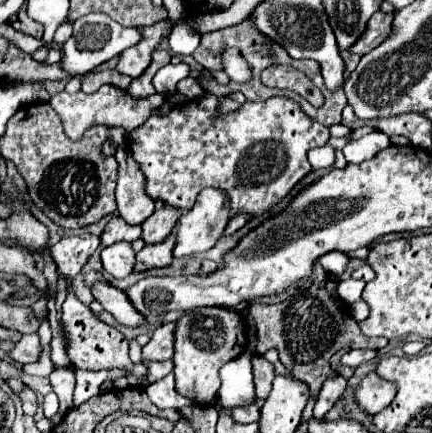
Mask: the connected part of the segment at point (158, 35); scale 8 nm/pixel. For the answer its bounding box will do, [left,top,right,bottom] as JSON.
[116,20,168,78]

